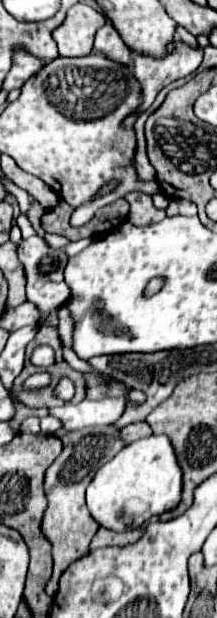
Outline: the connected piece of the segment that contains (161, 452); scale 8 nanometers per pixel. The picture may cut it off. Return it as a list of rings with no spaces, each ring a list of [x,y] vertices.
[[[152,435],[124,447],[114,459],[98,469],[86,489],[86,505],[102,527],[114,531],[140,529],[150,517],[174,509],[180,501],[180,491],[182,471],[174,457],[174,449],[168,437]]]

